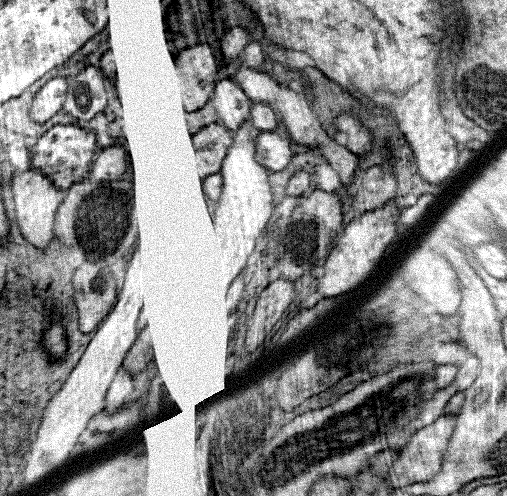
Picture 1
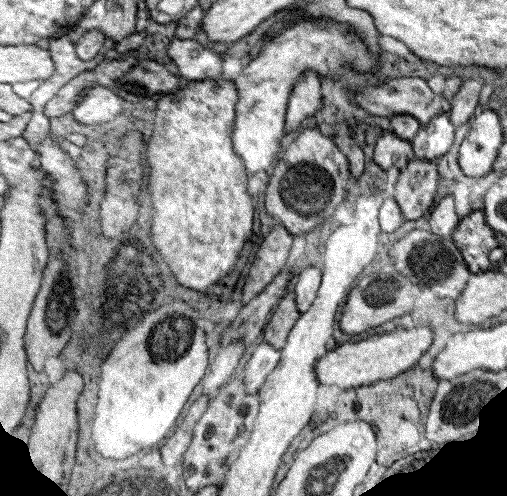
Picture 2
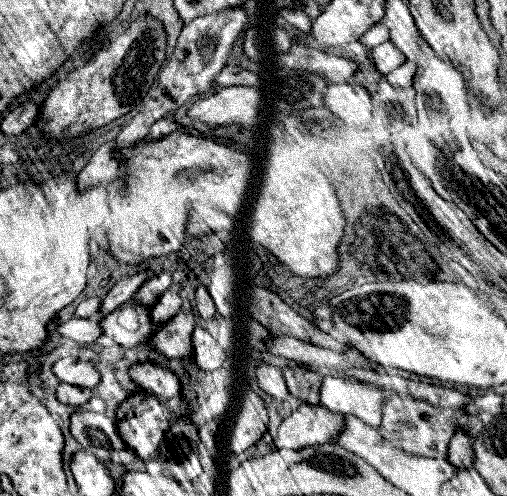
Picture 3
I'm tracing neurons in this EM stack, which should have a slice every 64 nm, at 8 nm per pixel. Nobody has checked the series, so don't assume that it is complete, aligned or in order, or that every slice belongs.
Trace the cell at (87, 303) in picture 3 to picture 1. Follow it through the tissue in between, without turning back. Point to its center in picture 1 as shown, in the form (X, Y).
(252, 55)

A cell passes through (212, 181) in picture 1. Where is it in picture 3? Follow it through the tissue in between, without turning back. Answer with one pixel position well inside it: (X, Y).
(207, 355)

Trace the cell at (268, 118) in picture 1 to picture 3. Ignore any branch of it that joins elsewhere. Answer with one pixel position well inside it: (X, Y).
(148, 294)

